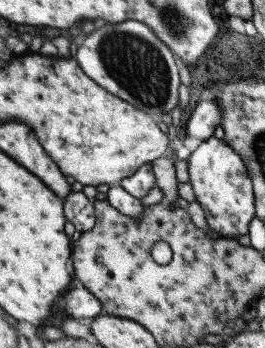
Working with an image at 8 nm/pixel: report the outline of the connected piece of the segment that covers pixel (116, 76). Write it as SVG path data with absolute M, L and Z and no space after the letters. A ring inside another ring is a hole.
M138 21L104 25L92 31L80 43L78 51L74 53L74 61L102 89L124 99L128 105L134 105L154 119L170 113L176 107L176 89L180 81L172 51L168 47L162 47L162 43L158 43L156 37L150 35L150 29L146 29L146 25Z

